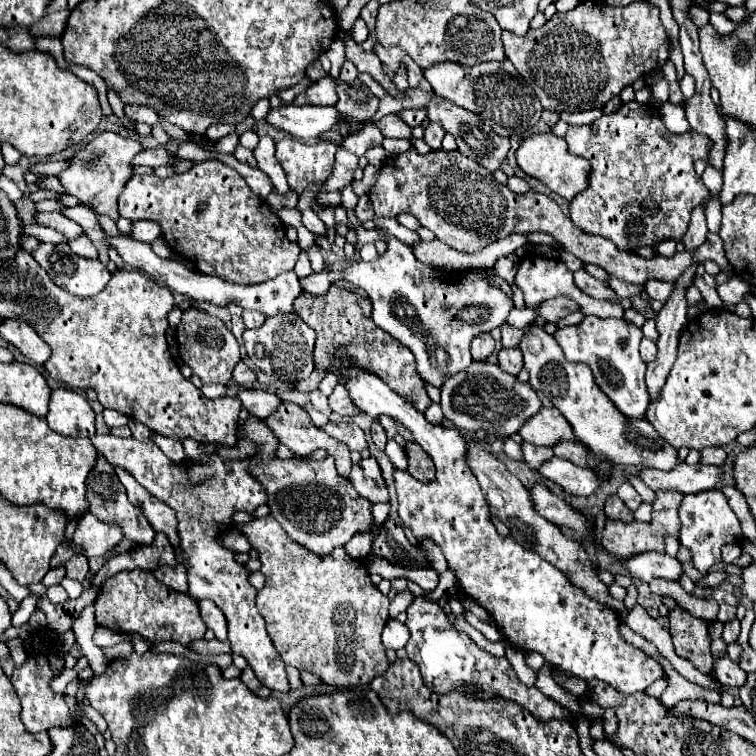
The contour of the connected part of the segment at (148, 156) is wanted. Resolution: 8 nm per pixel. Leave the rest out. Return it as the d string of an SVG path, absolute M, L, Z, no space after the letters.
M152 148L152 150L142 150L138 152L138 156L134 156L134 166L164 166L168 164L168 160L176 160L176 156L172 156L170 152L166 152L164 148Z

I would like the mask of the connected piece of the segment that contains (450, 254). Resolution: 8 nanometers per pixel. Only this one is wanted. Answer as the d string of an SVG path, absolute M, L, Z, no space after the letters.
M544 232L510 234L506 238L496 240L494 244L484 246L478 252L458 252L440 240L432 240L432 242L420 240L420 242L412 244L410 248L422 264L456 272L456 270L468 270L468 268L494 268L494 262L498 258L512 254L516 248L526 246L528 242L561 248L558 242Z

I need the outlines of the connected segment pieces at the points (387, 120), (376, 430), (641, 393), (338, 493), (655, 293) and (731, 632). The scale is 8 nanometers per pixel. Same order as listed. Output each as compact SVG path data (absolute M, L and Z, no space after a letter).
M388 114L388 116L384 116L382 120L378 120L378 122L374 122L378 128L380 128L380 132L384 134L384 136L388 136L388 138L410 138L412 134L410 134L410 126L406 126L406 124L402 124L402 120L398 118L398 114Z
M378 422L372 424L372 440L374 440L374 444L376 444L378 450L384 450L388 438L386 438L386 434L384 434L384 428L382 428Z
M586 316L578 326L560 328L554 338L562 346L564 354L572 362L584 362L592 368L596 384L602 392L616 404L616 408L628 418L644 418L648 408L648 392L644 382L646 364L638 354L638 344L642 340L642 330L626 320L606 318L598 320L596 316Z
M326 456L324 460L274 458L266 464L258 460L250 466L250 474L266 488L270 514L292 540L314 554L330 554L334 548L344 546L356 532L372 530L370 502L352 488L348 478L336 472L334 456Z
M649 280L645 283L645 290L648 296L654 300L668 300L668 296L672 294L672 282L660 282L660 280Z
M737 618L724 624L722 638L726 644L731 644L738 640L740 627L740 620Z

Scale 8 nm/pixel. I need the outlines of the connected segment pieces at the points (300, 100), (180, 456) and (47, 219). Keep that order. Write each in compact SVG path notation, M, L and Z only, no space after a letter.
M324 76L322 80L314 82L306 88L306 92L298 94L294 104L316 104L316 106L334 106L338 102L336 94L336 80L332 76Z
M154 434L154 444L158 444L158 448L172 460L172 462L176 462L176 464L180 464L180 462L184 462L184 446L182 446L182 442L180 440L170 440L170 438L164 438L164 436L160 436L160 434Z
M40 212L36 214L36 220L38 224L44 224L44 226L50 226L62 234L66 234L70 240L82 236L82 226L78 226L74 220L66 218L62 212Z

